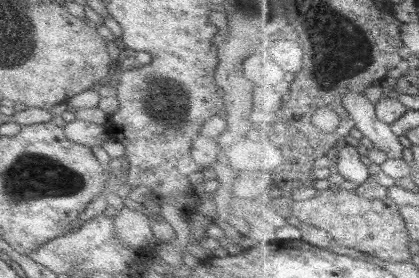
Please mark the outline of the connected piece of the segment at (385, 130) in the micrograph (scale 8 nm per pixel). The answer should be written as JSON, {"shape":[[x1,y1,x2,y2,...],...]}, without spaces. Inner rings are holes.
{"shape":[[348,92,342,100,346,112,355,121,356,128,369,139,374,147,388,154,390,159,401,159,403,144,397,140,392,125,383,122,376,113,373,104,365,93]]}

